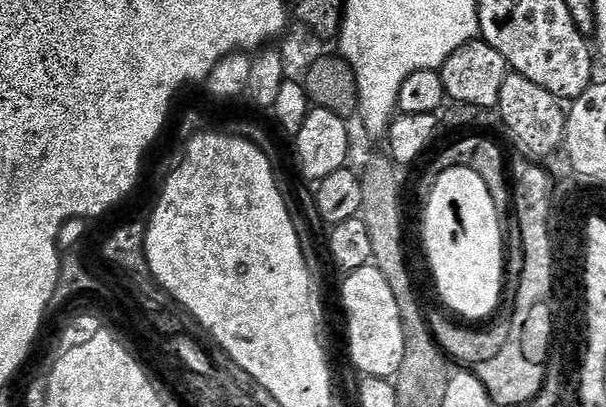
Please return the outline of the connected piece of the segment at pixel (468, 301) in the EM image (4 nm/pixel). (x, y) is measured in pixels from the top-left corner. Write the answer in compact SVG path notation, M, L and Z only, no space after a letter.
M464 167L444 171L429 186L428 193L430 198L422 217L422 241L426 244L426 257L430 260L438 293L446 300L451 314L459 313L454 315L474 323L485 322L493 318L502 294L504 246L496 203L492 203L484 179Z

